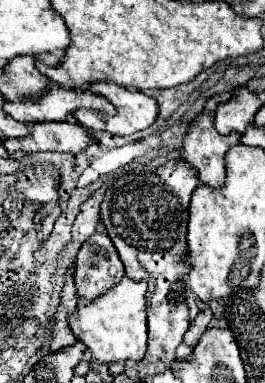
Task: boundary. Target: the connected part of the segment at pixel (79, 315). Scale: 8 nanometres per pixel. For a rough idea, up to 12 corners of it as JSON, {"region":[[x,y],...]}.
{"region":[[124,276],[70,316],[100,362],[146,354],[146,282]]}

